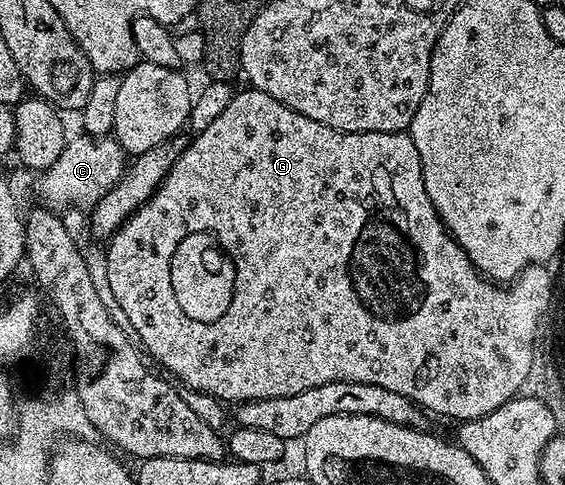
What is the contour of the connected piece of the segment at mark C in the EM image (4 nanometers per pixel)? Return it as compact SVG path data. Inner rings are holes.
M78 134L75 140L74 137L67 139L60 158L56 158L54 165L37 177L38 196L42 199L39 201L51 210L62 210L60 208L66 208L69 204L75 204L78 208L86 208L85 210L93 209L94 204L100 202L100 198L104 198L104 194L112 190L112 186L116 186L116 182L126 172L127 167L128 154L118 145L117 140Z

